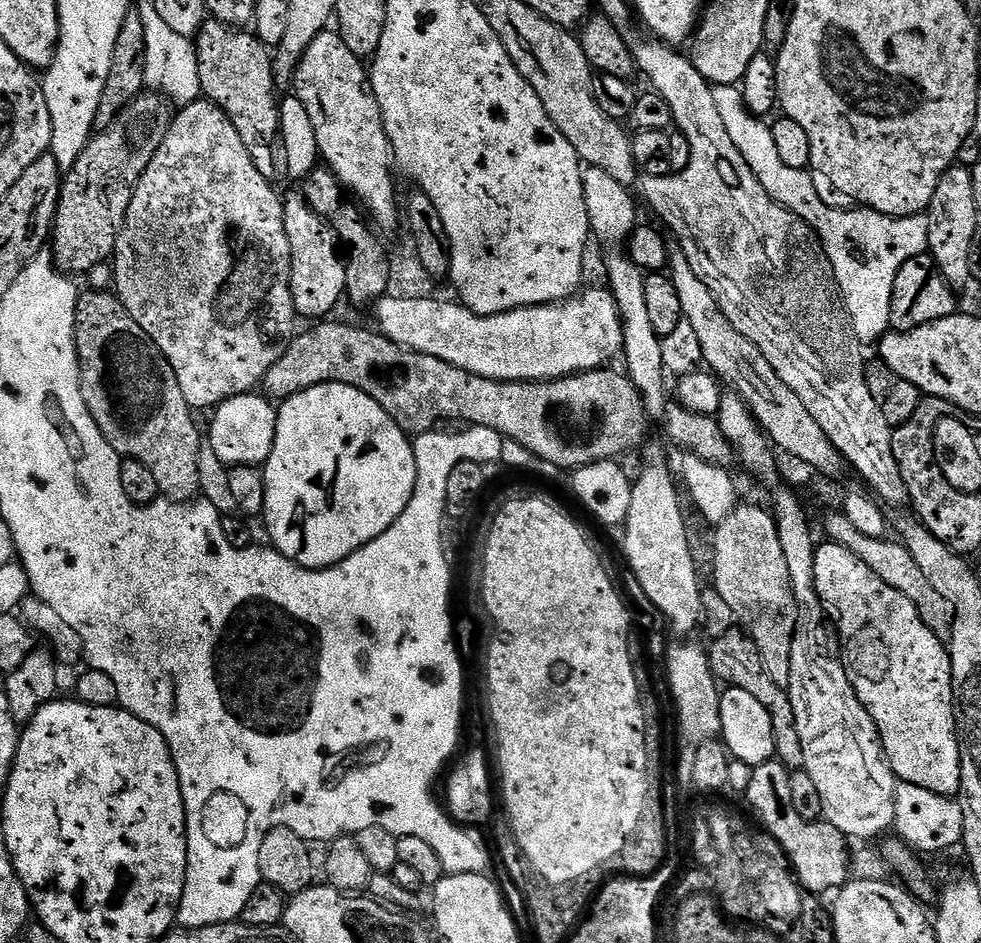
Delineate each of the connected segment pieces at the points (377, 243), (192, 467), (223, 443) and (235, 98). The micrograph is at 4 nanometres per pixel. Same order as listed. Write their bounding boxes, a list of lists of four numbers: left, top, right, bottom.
[[302,166,390,306],[76,290,202,502],[206,394,277,465],[194,18,280,181]]

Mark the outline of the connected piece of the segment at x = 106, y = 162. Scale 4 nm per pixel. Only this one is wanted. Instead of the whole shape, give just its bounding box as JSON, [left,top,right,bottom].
[51,90,173,277]

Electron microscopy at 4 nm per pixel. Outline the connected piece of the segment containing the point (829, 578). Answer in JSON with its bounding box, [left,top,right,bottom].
[814,542,962,797]

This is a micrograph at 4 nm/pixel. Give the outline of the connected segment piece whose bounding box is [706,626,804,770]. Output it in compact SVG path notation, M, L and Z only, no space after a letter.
M732 627L721 640L713 640L707 645L708 664L721 685L746 690L757 702L766 706L766 714L770 714L770 722L774 726L776 739L775 759L789 770L800 770L804 767L802 742L798 738L798 722L794 722L794 706L790 702L785 688L778 686L774 678L764 672L762 654L758 654L758 646L749 638L747 632L739 627Z

